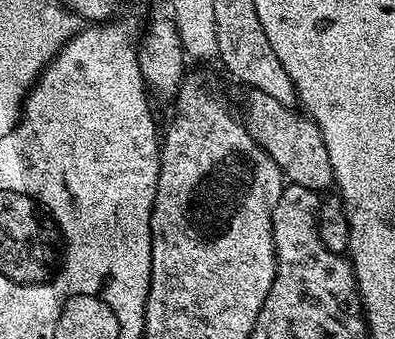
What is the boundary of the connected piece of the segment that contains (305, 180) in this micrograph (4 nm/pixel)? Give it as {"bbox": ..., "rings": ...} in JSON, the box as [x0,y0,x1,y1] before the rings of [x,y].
{"bbox":[242,90,333,193],"rings":[[[245,90],[244,112],[242,118],[244,126],[258,145],[266,149],[278,166],[288,183],[297,183],[306,189],[317,193],[324,193],[327,187],[333,186],[330,153],[326,153],[326,141],[322,141],[322,133],[314,120],[307,114],[297,113],[293,108],[282,105],[282,101],[274,101],[274,97],[266,97],[266,93]]]}

